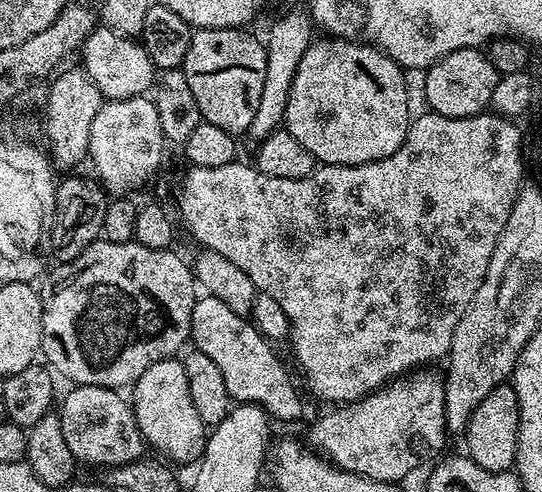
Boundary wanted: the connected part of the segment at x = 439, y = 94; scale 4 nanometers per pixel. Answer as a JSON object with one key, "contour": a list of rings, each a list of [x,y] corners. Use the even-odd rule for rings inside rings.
{"contour":[[[464,48],[447,54],[424,73],[425,100],[432,111],[447,118],[482,115],[492,105],[499,79],[497,68],[481,48]]]}

